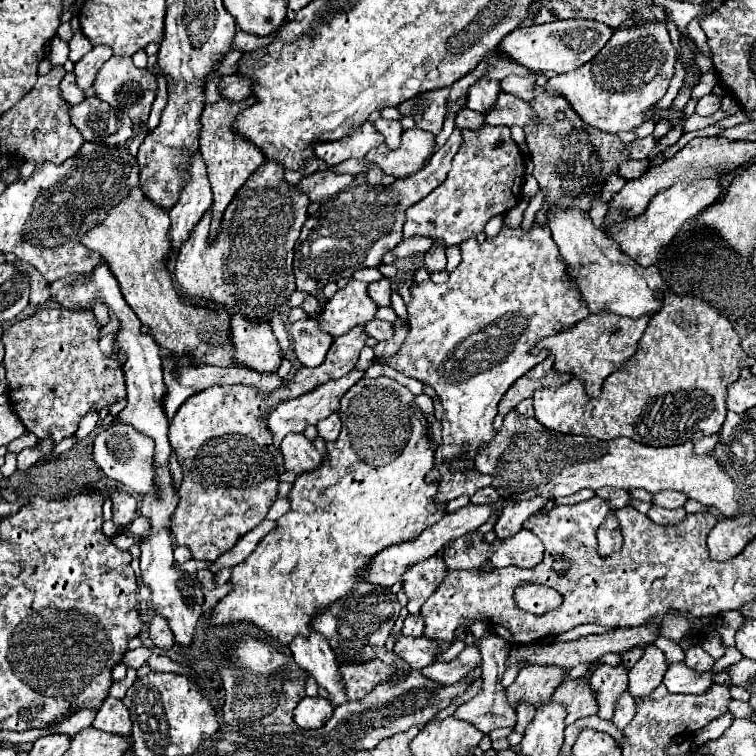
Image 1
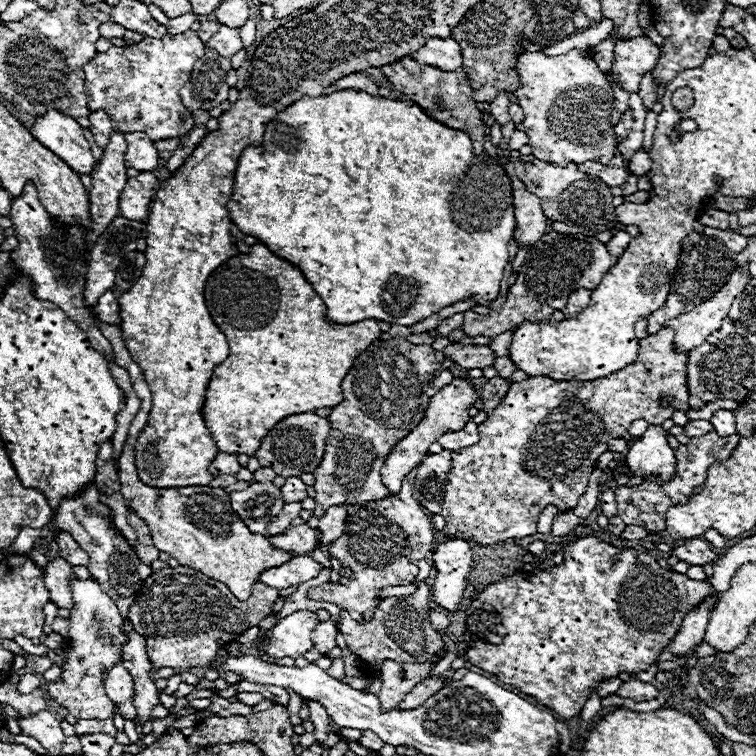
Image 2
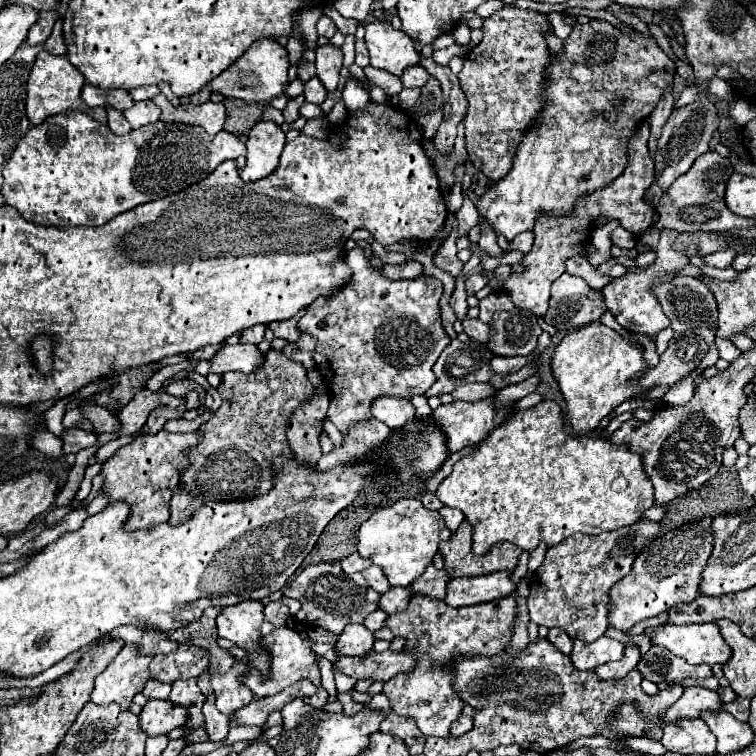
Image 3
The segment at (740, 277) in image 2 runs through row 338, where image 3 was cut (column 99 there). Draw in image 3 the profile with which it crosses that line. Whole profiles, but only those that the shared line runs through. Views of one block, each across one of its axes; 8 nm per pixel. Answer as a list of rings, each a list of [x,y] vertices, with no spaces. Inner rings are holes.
[[[126,644],[106,666],[106,670],[98,674],[92,702],[96,702],[98,706],[116,702],[122,708],[128,708],[132,698],[142,692],[146,680],[150,678],[150,660],[152,656],[140,656],[138,644]]]

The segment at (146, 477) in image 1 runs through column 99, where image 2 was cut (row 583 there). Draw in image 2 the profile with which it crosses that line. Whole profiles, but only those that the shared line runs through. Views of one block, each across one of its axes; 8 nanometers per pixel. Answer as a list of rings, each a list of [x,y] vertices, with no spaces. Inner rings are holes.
[[[448,538],[432,550],[430,558],[438,570],[432,602],[446,610],[456,610],[456,604],[462,600],[466,590],[466,578],[472,566],[472,548],[462,538]]]

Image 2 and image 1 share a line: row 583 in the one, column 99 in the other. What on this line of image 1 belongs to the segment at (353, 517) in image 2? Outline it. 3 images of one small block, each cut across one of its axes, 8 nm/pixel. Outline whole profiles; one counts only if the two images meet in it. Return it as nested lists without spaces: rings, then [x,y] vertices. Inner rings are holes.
[[[38,308],[34,316],[24,318],[4,332],[4,368],[8,378],[8,398],[14,414],[40,442],[52,440],[58,444],[62,438],[72,436],[78,430],[80,420],[90,410],[102,410],[124,398],[122,366],[118,360],[108,358],[98,348],[100,324],[92,312],[74,312],[64,308]]]

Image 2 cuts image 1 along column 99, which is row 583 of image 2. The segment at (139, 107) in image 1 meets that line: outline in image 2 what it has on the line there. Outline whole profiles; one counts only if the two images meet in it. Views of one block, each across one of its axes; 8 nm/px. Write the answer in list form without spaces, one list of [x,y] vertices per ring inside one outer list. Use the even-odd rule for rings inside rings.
[[[94,578],[72,580],[72,596],[76,602],[76,606],[70,610],[72,616],[68,622],[72,632],[62,634],[68,638],[70,656],[62,666],[62,680],[48,682],[46,692],[50,698],[54,698],[60,706],[64,706],[72,716],[80,720],[106,720],[114,714],[114,704],[104,692],[102,668],[112,668],[118,656],[122,656],[122,644],[128,640],[126,634],[120,630],[124,620],[114,600],[102,592],[100,584]]]

